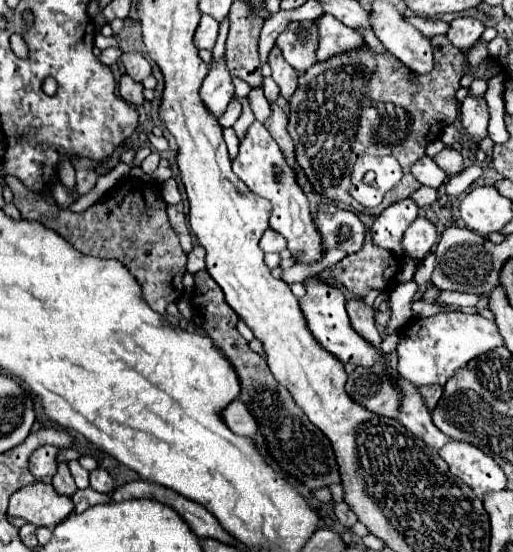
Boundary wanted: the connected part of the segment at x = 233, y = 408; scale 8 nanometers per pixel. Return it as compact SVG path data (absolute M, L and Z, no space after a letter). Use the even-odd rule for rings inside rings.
M231 401L227 407L221 409L221 419L223 423L235 433L235 435L243 435L243 437L251 437L255 433L259 433L259 425L255 425L251 413L247 413L247 405L243 405L241 401Z

